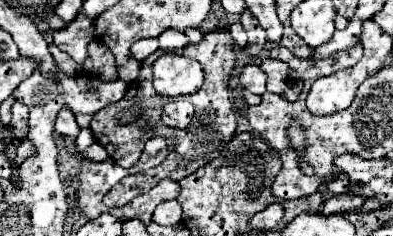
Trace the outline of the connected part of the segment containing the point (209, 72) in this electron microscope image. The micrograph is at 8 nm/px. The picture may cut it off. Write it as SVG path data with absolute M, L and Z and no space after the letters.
M215 29L211 33L205 33L203 39L199 43L189 43L183 49L187 57L199 59L199 63L205 69L205 83L203 87L189 95L189 99L195 105L195 119L191 123L191 127L187 127L187 131L179 131L179 129L171 129L171 127L163 127L163 123L155 123L155 135L161 135L167 139L169 155L167 159L156 167L147 169L135 175L126 176L121 179L103 199L103 203L107 207L123 207L127 205L133 197L149 191L151 187L155 187L161 179L171 179L171 181L181 181L183 177L195 173L199 167L203 167L205 163L209 163L233 137L235 133L235 113L233 113L233 105L231 105L231 95L229 95L229 79L233 77L233 71L237 67L237 57L233 53L233 39L229 35L229 29Z

